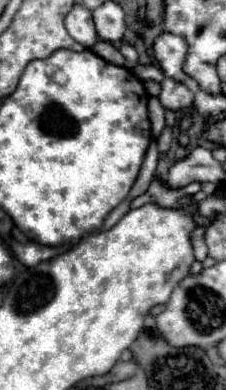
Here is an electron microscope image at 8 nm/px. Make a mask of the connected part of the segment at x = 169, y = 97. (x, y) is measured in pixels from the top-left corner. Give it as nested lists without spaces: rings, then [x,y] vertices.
[[[164,79],[162,81],[162,93],[158,95],[160,103],[166,107],[166,109],[172,109],[172,111],[184,111],[188,107],[192,107],[192,101],[194,101],[194,95],[192,91],[176,81],[176,79]]]

